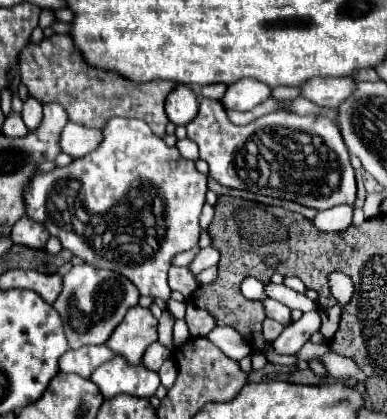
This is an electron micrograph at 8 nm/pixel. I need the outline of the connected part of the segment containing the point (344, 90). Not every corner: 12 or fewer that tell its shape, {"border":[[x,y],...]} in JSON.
{"border":[[352,78],[308,80],[302,96],[338,108],[356,92]]}

